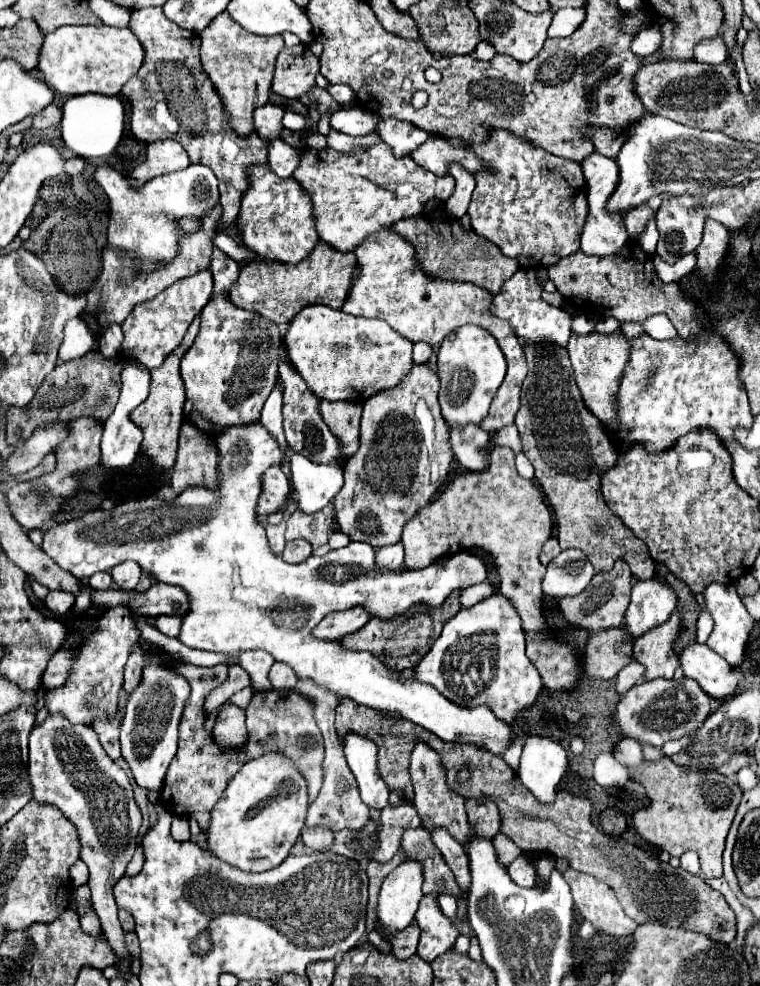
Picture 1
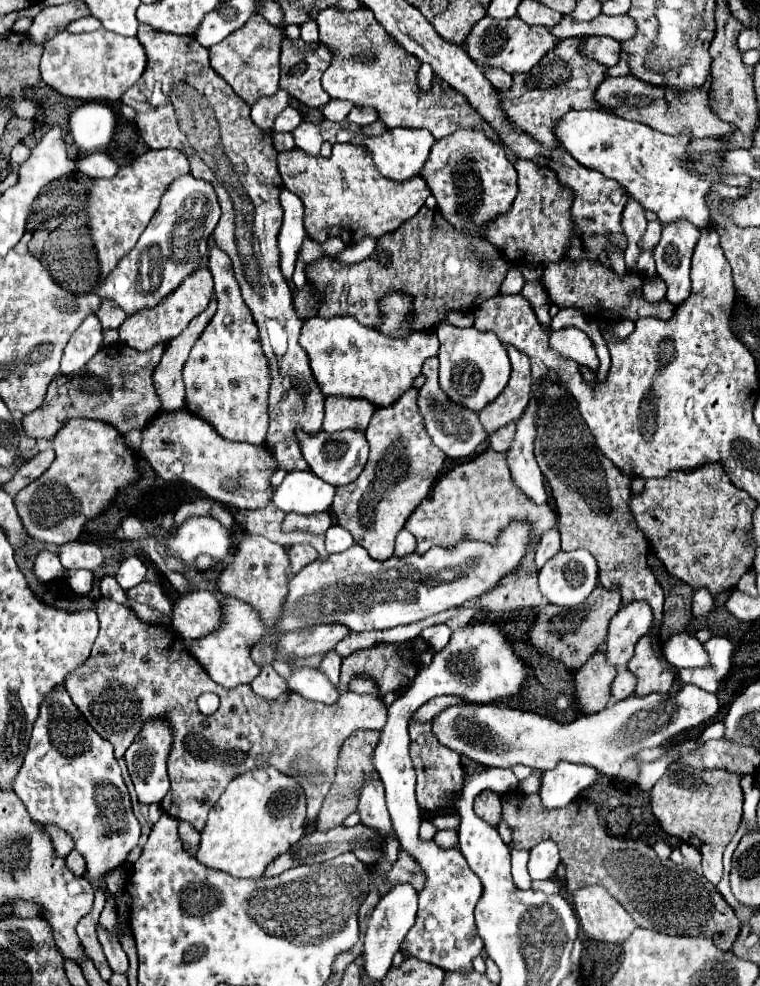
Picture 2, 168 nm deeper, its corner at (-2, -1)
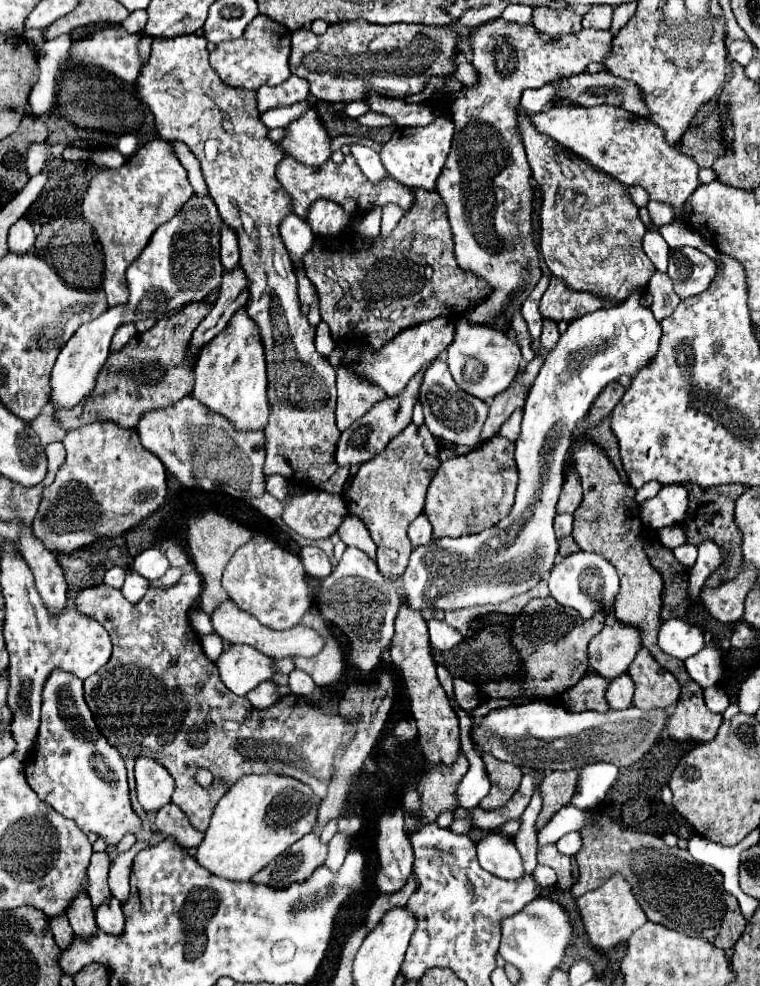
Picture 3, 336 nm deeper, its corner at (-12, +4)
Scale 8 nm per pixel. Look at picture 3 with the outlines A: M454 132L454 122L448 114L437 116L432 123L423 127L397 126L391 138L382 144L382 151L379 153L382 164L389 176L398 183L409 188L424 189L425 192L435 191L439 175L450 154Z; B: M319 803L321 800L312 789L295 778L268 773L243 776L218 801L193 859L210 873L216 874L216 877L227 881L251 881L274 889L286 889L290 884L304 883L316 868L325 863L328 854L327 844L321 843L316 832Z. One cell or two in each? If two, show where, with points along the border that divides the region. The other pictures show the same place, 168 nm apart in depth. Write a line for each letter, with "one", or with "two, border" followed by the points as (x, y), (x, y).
A: one
B: two, border (315, 831), (313, 830), (302, 836), (270, 860), (251, 880)

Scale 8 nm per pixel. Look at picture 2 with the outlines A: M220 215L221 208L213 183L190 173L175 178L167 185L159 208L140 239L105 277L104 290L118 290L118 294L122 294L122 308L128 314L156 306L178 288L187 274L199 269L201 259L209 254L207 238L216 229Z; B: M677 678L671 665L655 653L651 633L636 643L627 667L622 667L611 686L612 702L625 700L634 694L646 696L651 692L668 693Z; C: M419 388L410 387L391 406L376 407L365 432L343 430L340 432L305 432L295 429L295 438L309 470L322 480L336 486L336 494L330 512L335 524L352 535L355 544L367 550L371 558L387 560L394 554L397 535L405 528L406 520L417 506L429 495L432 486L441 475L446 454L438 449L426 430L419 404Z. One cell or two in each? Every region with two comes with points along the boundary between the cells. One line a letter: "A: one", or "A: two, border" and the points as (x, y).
A: one
B: two, border (626, 667), (635, 675), (635, 693)
C: two, border (365, 432), (368, 452), (361, 472), (352, 481), (336, 486)

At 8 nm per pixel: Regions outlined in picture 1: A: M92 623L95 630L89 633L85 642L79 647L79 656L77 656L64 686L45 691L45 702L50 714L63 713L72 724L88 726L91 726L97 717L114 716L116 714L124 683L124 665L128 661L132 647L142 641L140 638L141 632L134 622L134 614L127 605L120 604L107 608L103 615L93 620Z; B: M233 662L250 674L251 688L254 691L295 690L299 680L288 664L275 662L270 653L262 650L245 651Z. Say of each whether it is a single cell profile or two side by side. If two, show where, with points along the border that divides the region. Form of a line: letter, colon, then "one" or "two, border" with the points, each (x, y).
A: one
B: two, border (274, 661), (266, 677), (273, 689)

